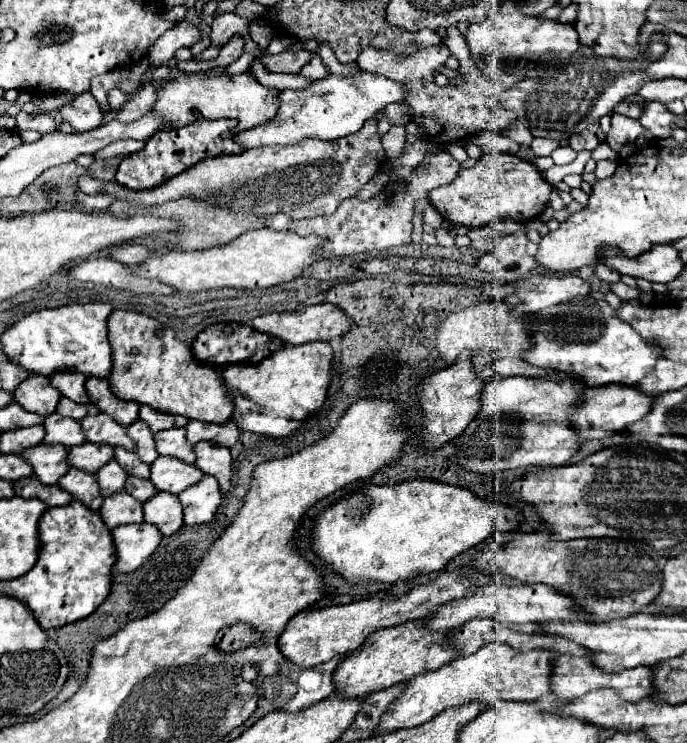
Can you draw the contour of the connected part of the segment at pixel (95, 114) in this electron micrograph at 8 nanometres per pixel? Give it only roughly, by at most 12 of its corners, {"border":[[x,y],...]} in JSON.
{"border":[[90,93],[64,105],[62,121],[78,133],[100,127],[104,111]]}

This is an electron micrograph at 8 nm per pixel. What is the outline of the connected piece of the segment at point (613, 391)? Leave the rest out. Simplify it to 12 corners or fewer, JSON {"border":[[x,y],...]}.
{"border":[[628,385],[590,387],[572,427],[624,429],[656,397]]}

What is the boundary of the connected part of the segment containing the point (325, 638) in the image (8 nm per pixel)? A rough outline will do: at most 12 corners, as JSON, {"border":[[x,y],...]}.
{"border":[[460,569],[400,597],[308,609],[278,639],[314,667],[356,651],[370,633],[472,595]]}

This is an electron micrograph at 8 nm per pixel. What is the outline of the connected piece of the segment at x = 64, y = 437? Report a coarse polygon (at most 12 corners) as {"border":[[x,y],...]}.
{"border":[[58,413],[44,419],[44,443],[86,441],[80,421]]}

